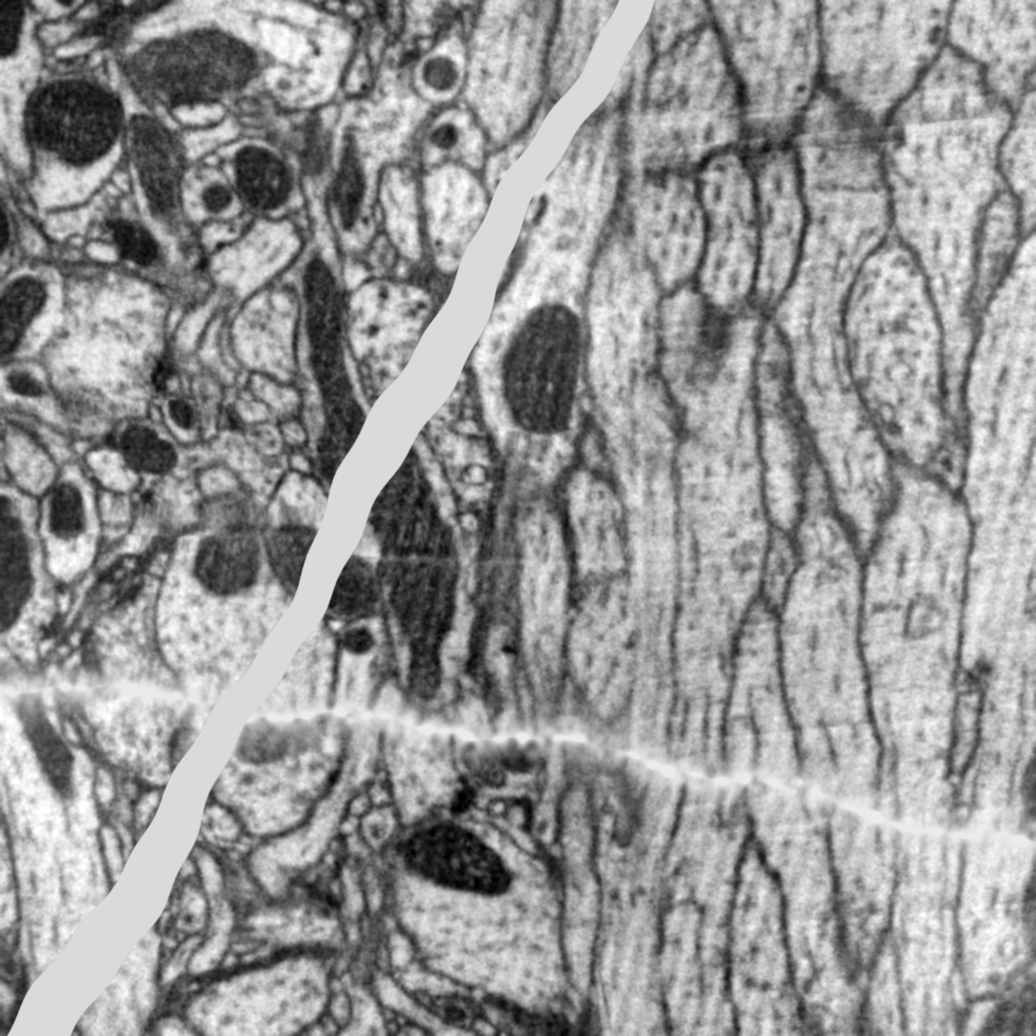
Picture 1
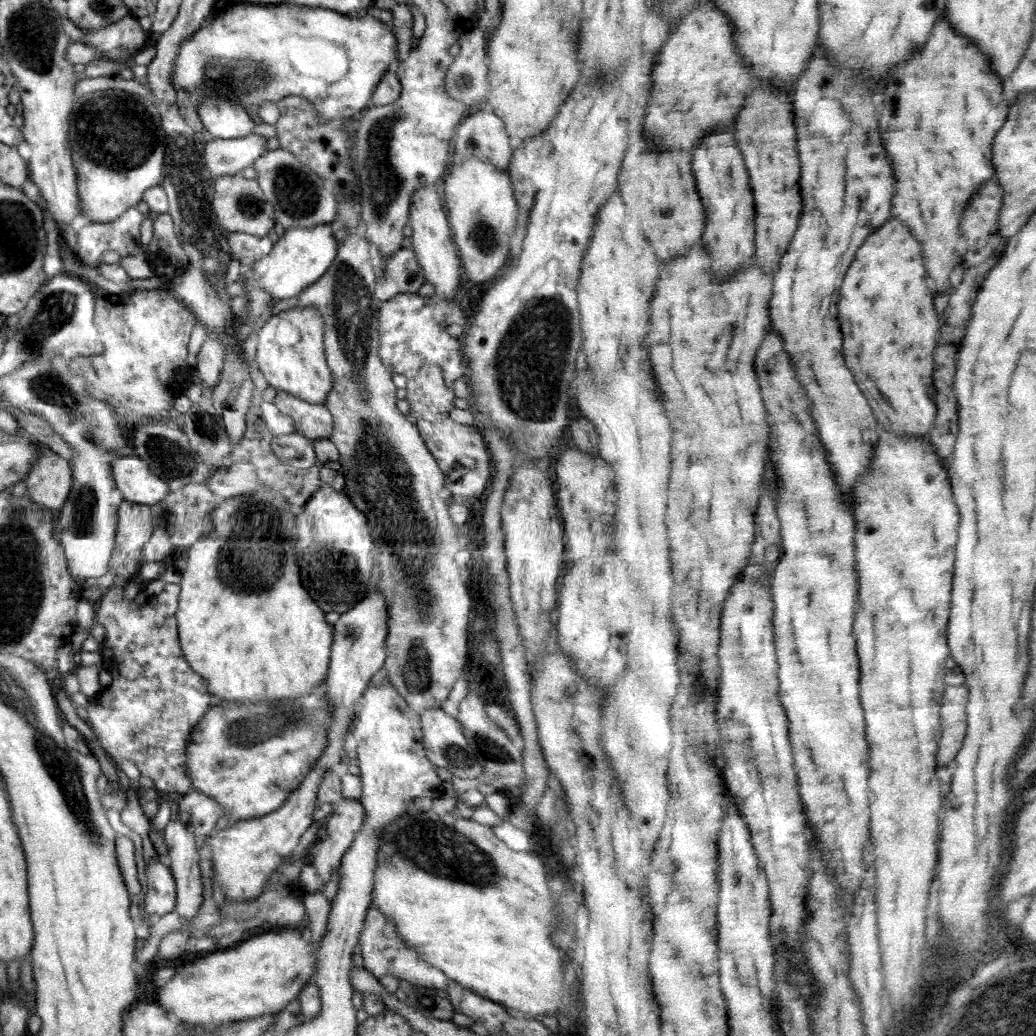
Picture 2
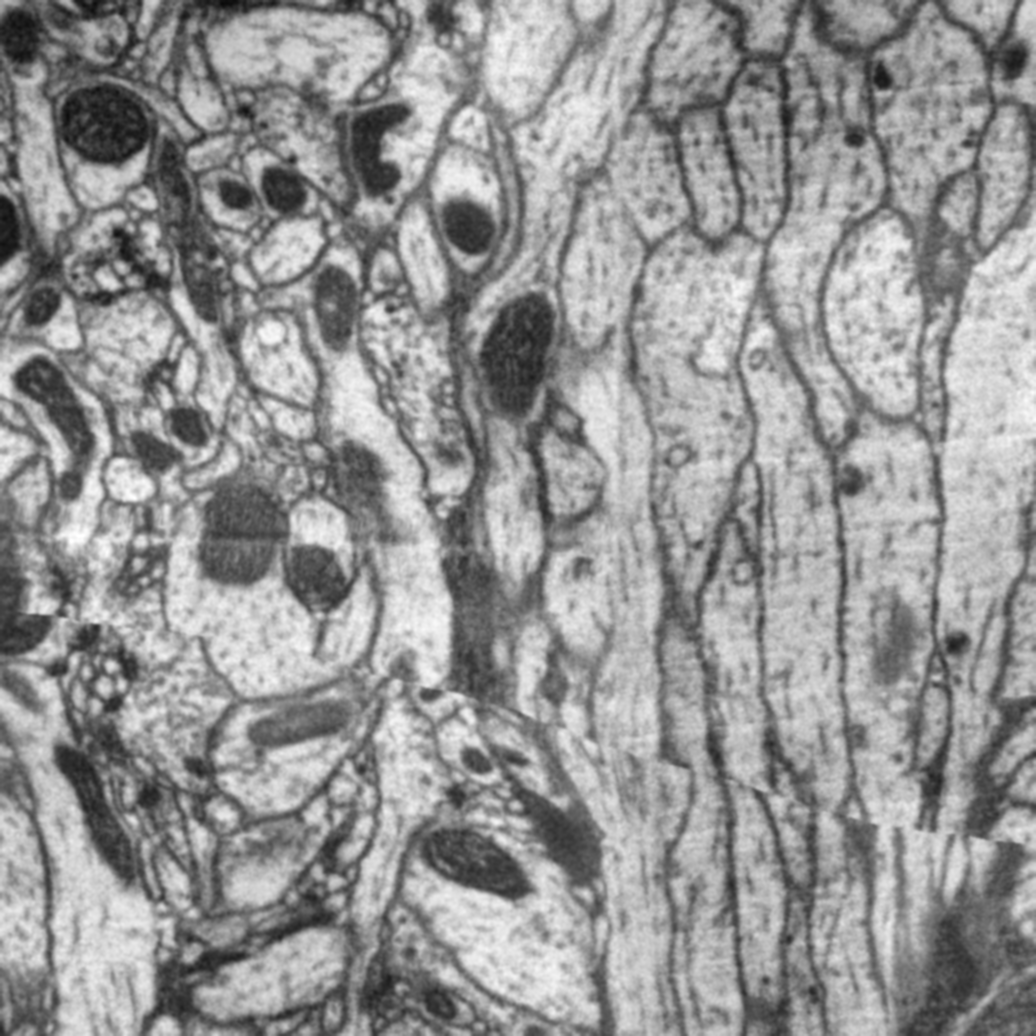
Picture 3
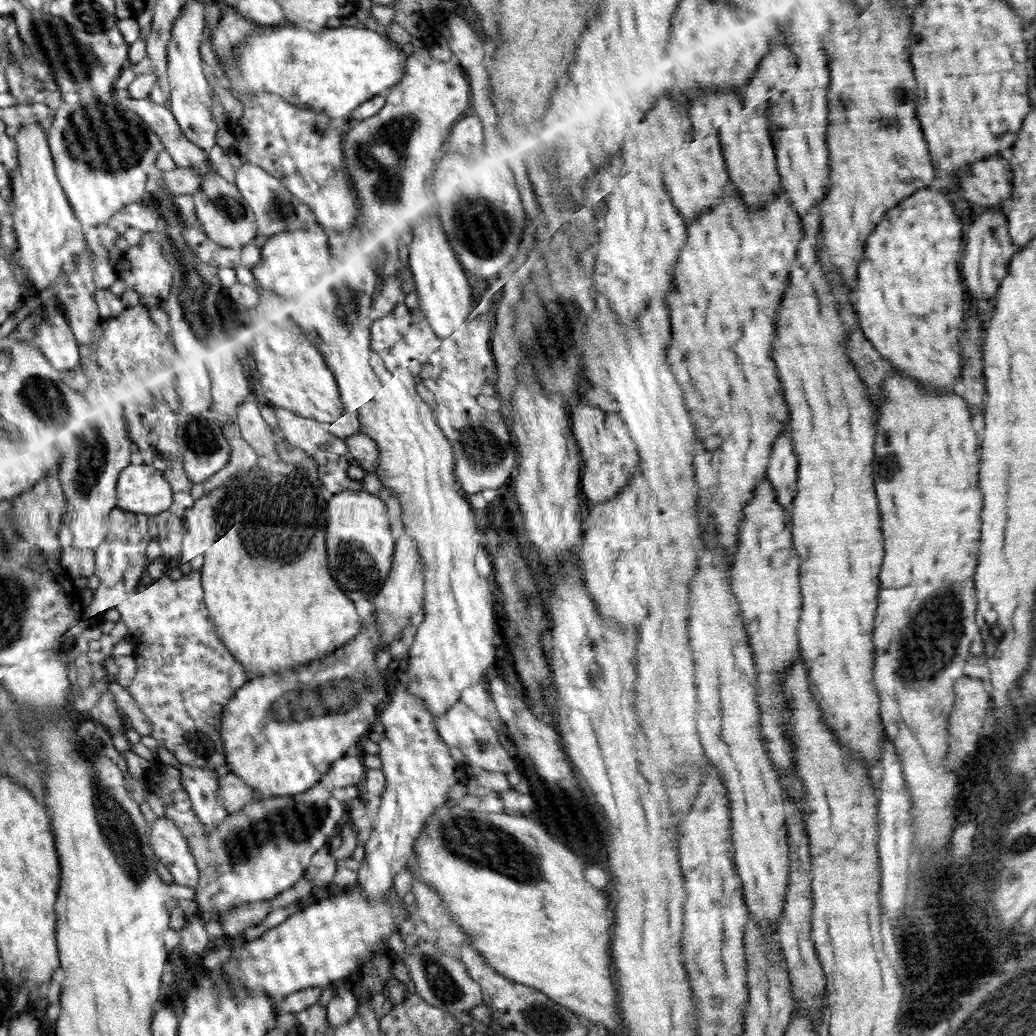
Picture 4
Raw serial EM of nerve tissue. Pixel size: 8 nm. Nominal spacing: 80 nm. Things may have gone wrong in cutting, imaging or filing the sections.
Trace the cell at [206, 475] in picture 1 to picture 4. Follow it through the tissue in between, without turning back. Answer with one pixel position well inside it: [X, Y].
[243, 458]

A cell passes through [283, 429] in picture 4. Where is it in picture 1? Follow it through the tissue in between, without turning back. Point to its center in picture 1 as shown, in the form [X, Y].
[285, 400]

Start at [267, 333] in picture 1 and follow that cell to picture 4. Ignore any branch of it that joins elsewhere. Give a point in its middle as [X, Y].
[292, 374]

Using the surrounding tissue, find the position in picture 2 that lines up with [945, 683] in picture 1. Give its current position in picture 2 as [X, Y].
[934, 673]

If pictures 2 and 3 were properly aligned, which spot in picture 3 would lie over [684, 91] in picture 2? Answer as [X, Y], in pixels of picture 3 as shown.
[668, 88]

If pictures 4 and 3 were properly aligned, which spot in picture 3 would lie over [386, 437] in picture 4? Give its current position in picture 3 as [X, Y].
[349, 449]

